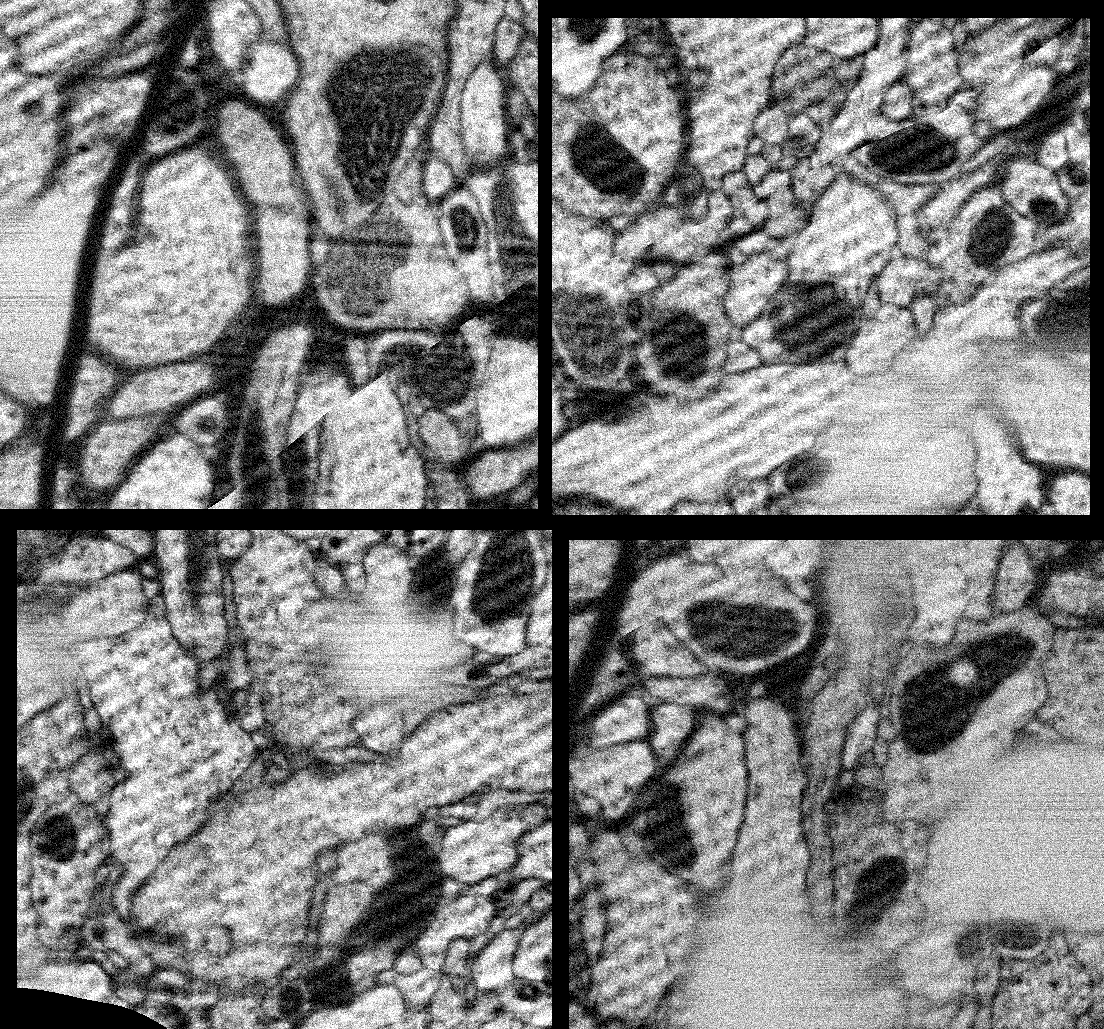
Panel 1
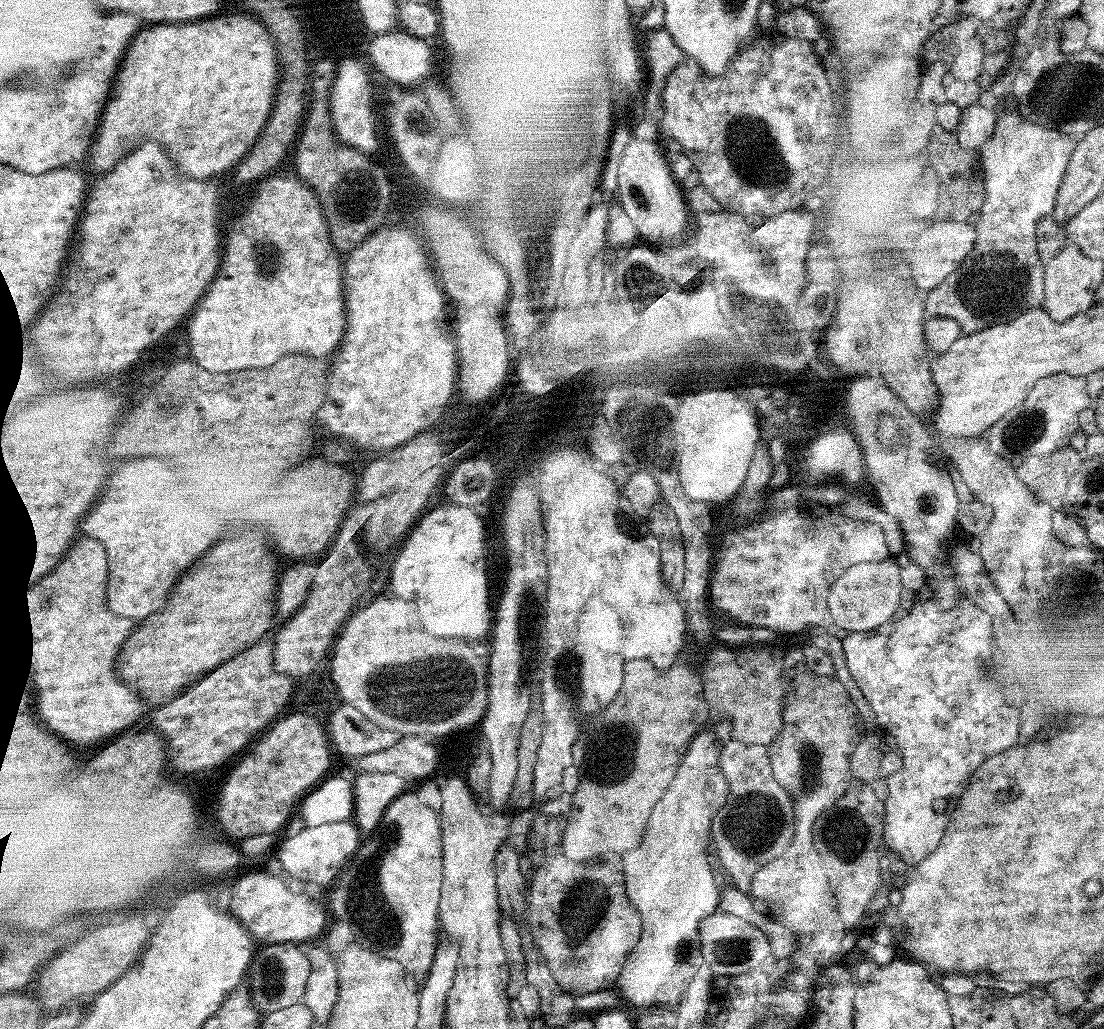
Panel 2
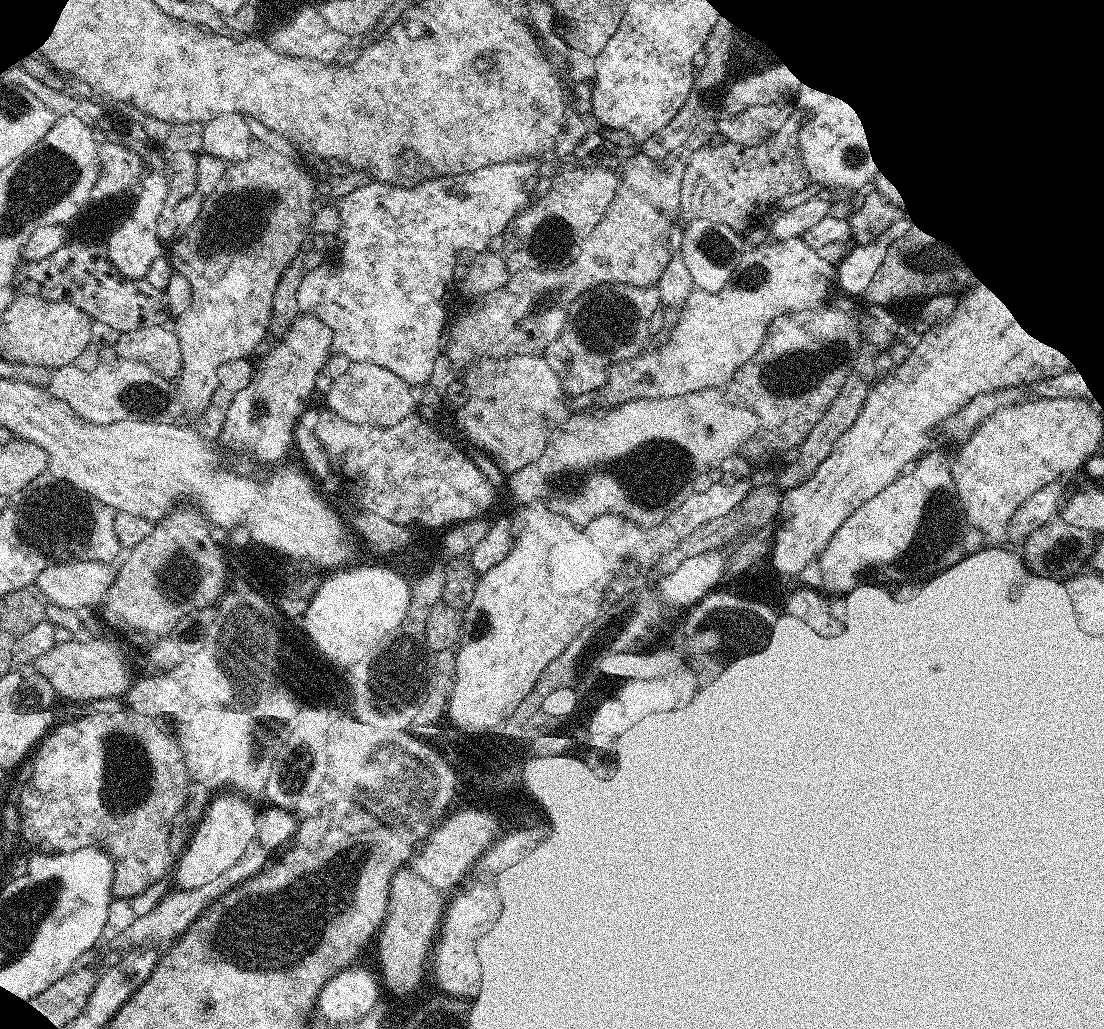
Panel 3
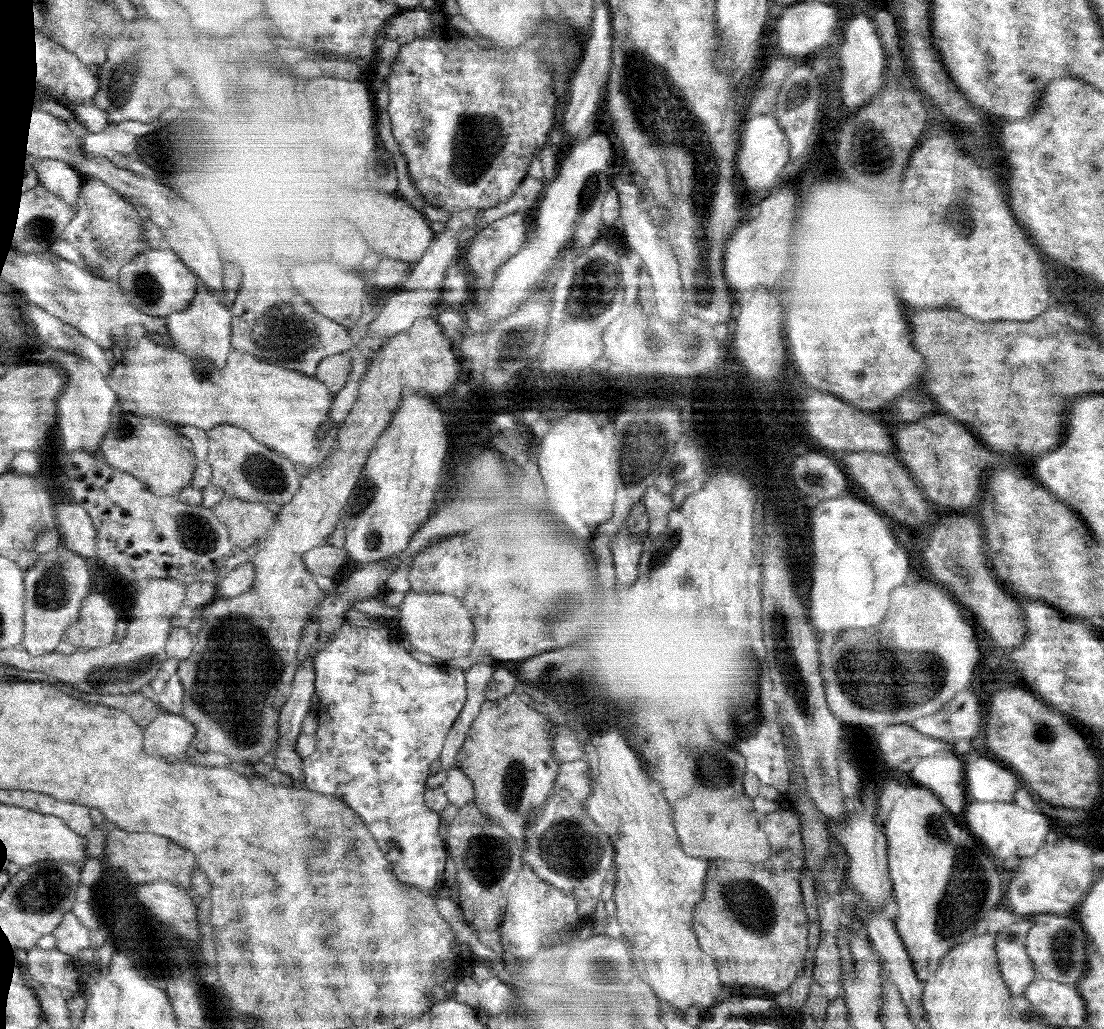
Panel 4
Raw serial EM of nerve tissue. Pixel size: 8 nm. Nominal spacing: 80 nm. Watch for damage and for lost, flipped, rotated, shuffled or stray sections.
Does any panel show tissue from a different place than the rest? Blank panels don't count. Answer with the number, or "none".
none

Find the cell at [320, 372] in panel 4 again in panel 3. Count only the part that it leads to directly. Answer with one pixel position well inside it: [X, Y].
[131, 528]

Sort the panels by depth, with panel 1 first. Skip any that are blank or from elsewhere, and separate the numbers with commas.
1, 3, 2, 4

